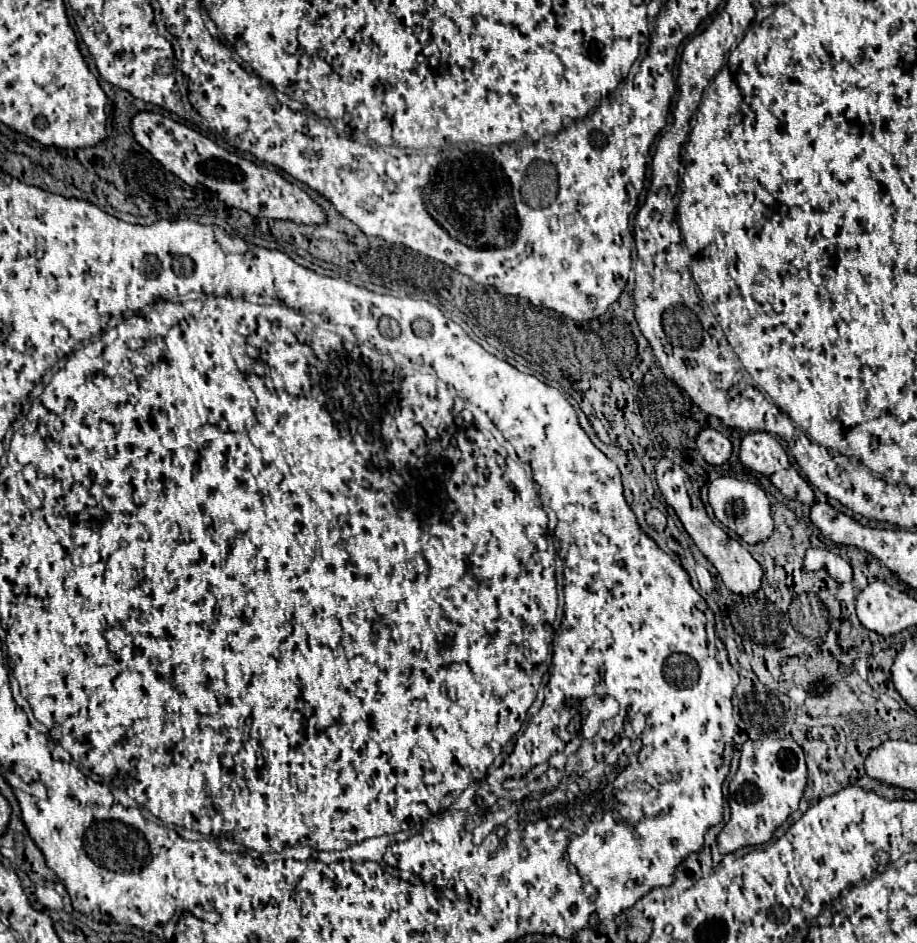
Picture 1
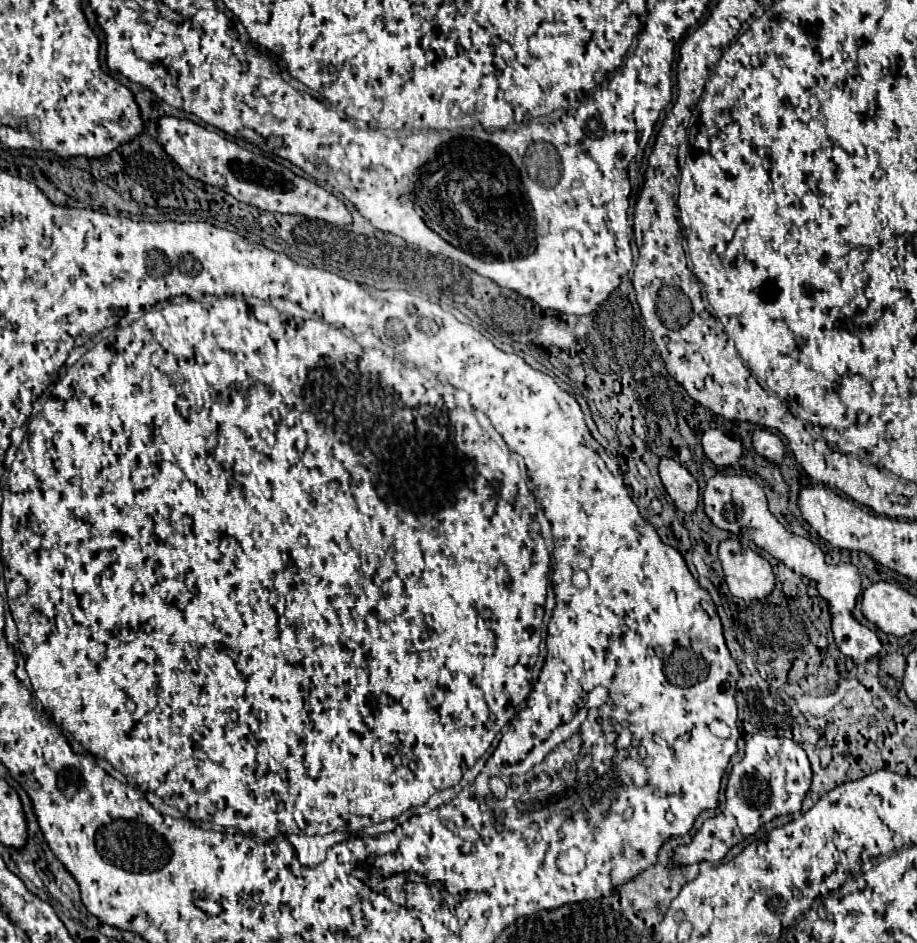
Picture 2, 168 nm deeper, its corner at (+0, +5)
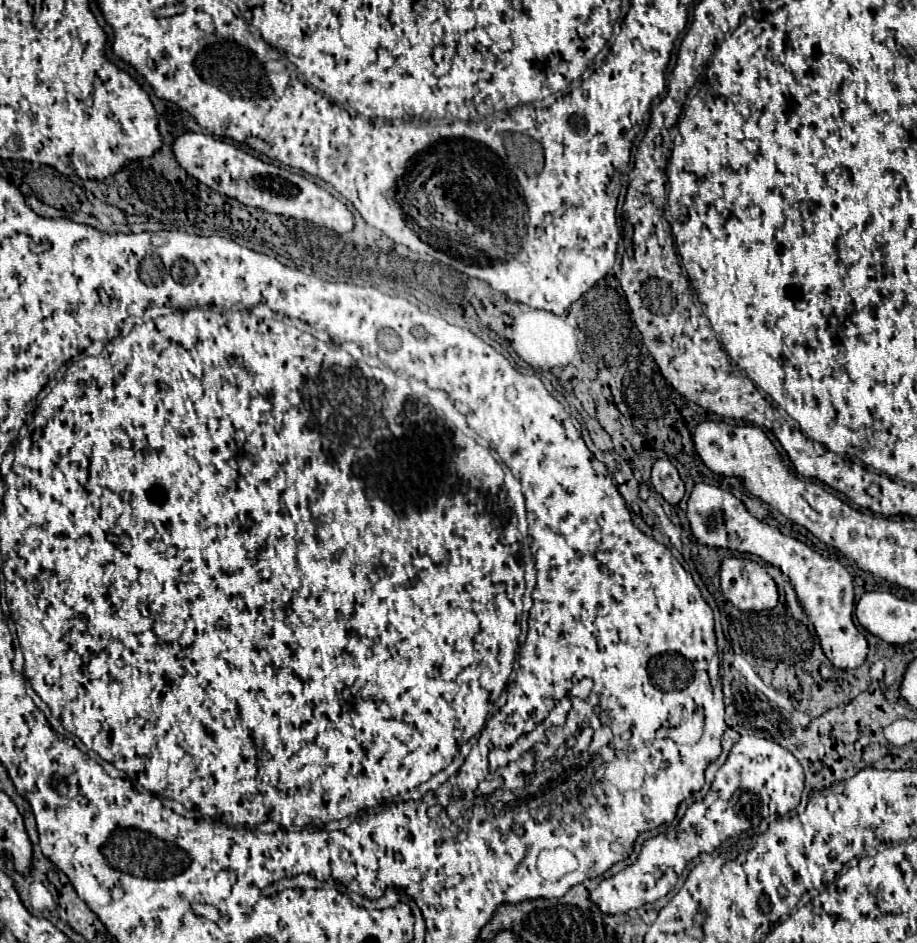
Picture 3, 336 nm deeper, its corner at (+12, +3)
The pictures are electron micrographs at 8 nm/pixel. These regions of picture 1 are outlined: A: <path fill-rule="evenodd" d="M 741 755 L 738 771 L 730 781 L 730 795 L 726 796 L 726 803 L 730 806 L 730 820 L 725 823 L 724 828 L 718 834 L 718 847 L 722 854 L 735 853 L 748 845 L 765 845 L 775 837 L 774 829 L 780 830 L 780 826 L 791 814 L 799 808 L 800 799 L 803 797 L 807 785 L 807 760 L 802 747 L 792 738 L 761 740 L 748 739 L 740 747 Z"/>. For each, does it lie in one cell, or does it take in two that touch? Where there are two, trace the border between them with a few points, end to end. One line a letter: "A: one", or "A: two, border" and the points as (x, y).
A: one

